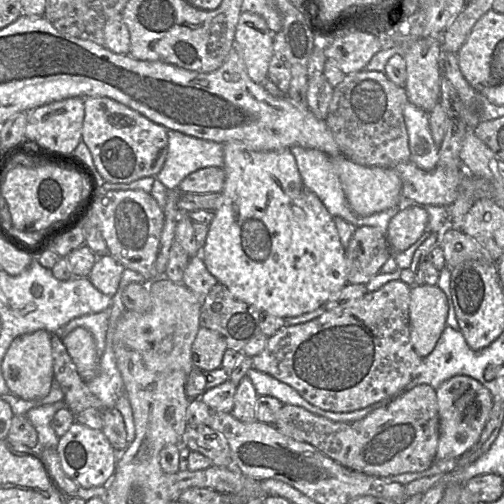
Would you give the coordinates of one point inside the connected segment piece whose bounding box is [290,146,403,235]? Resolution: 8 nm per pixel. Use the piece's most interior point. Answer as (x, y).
(316, 168)

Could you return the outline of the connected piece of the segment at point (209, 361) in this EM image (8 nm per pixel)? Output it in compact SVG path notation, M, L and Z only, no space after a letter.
M200 326L192 344L194 367L207 371L222 367L224 353L227 349L226 340L219 332Z

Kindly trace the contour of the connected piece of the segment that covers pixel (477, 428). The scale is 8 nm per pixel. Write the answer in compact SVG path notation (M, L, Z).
M463 374L445 380L435 392L439 415L439 441L435 460L458 459L478 442L489 419L494 398L483 384Z

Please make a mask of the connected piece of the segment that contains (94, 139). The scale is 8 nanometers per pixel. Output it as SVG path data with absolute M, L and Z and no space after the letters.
M108 97L84 98L85 114L82 127L82 141L89 148L94 166L100 177L109 183L128 184L161 171L168 151L168 129L156 124L139 112Z

